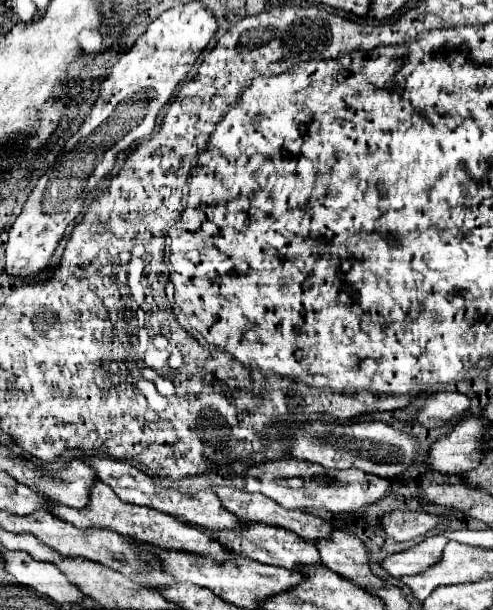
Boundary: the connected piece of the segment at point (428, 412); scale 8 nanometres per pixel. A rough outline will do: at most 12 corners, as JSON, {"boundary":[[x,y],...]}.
{"boundary":[[456,391],[426,399],[418,423],[428,429],[466,415],[470,399]]}

